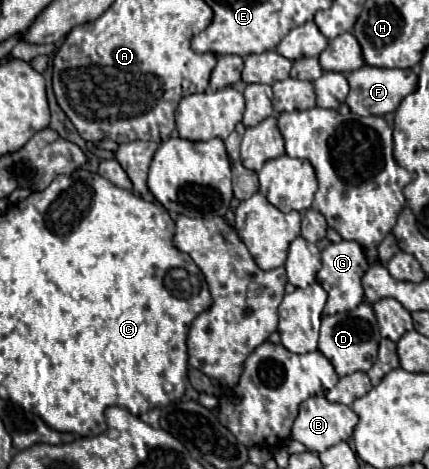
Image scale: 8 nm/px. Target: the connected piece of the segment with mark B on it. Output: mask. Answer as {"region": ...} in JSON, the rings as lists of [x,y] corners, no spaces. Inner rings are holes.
{"region":[[[314,395],[302,401],[292,425],[292,439],[300,441],[308,451],[320,453],[338,441],[346,441],[356,423],[358,415],[348,405]]]}

